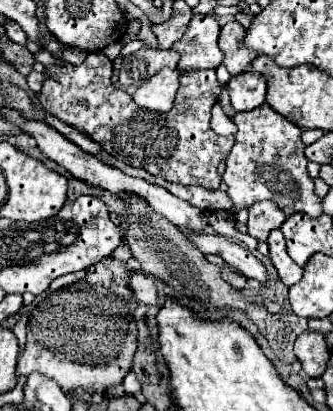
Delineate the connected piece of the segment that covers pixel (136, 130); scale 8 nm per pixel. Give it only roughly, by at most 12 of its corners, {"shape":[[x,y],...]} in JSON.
{"shape":[[103,52],[49,64],[39,102],[107,154],[217,190],[233,138],[209,128],[215,70],[167,114],[113,86]]}

